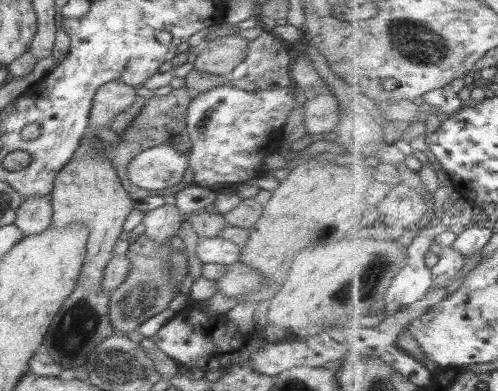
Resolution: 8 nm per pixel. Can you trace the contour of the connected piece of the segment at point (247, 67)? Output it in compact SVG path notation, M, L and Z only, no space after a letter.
M263 31L260 36L248 42L247 56L231 71L232 77L228 84L242 91L262 91L293 85L289 76L292 58L289 46L268 31Z

